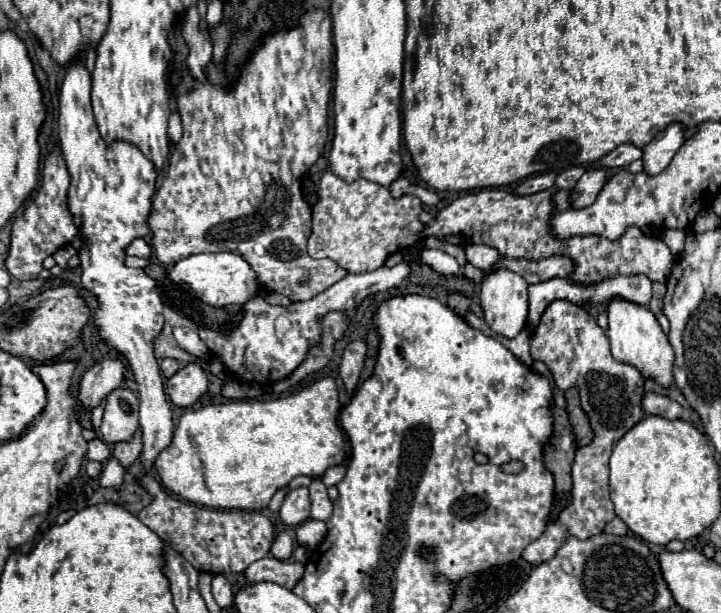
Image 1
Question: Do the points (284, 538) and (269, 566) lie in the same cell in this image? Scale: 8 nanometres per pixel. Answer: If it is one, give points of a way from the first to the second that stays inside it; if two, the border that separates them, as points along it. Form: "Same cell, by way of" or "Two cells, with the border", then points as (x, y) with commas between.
Two cells, with the border (270, 554), (281, 560), (291, 559)

